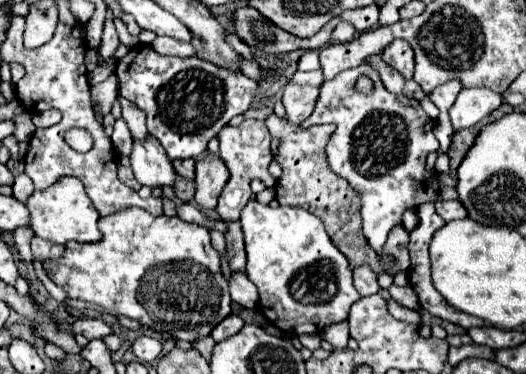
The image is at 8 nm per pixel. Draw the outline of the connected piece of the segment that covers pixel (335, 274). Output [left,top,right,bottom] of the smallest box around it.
[240,200,362,336]

